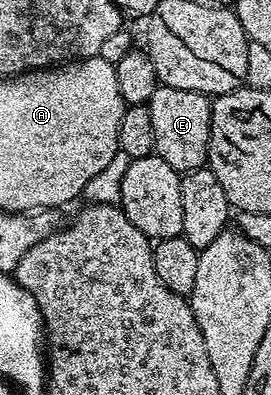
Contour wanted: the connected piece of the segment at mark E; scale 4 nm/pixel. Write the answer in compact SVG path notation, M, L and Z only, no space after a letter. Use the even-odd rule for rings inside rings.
M159 86L151 94L148 102L151 114L151 130L155 132L153 151L178 172L184 174L204 168L209 155L209 126L211 120L211 100L204 92L179 90Z

